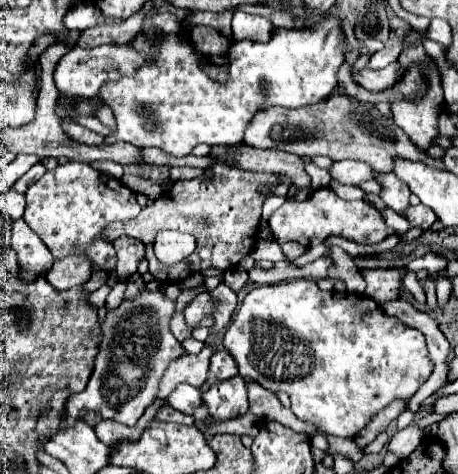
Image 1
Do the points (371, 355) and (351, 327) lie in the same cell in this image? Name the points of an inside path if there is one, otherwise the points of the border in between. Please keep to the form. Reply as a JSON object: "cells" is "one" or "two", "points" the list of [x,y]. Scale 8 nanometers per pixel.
{"cells":"one","points":[[363,339]]}

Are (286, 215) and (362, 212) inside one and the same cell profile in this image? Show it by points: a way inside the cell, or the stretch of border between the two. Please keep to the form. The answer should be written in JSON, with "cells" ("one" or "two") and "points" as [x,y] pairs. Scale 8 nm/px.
{"cells":"one","points":[[320,223]]}

